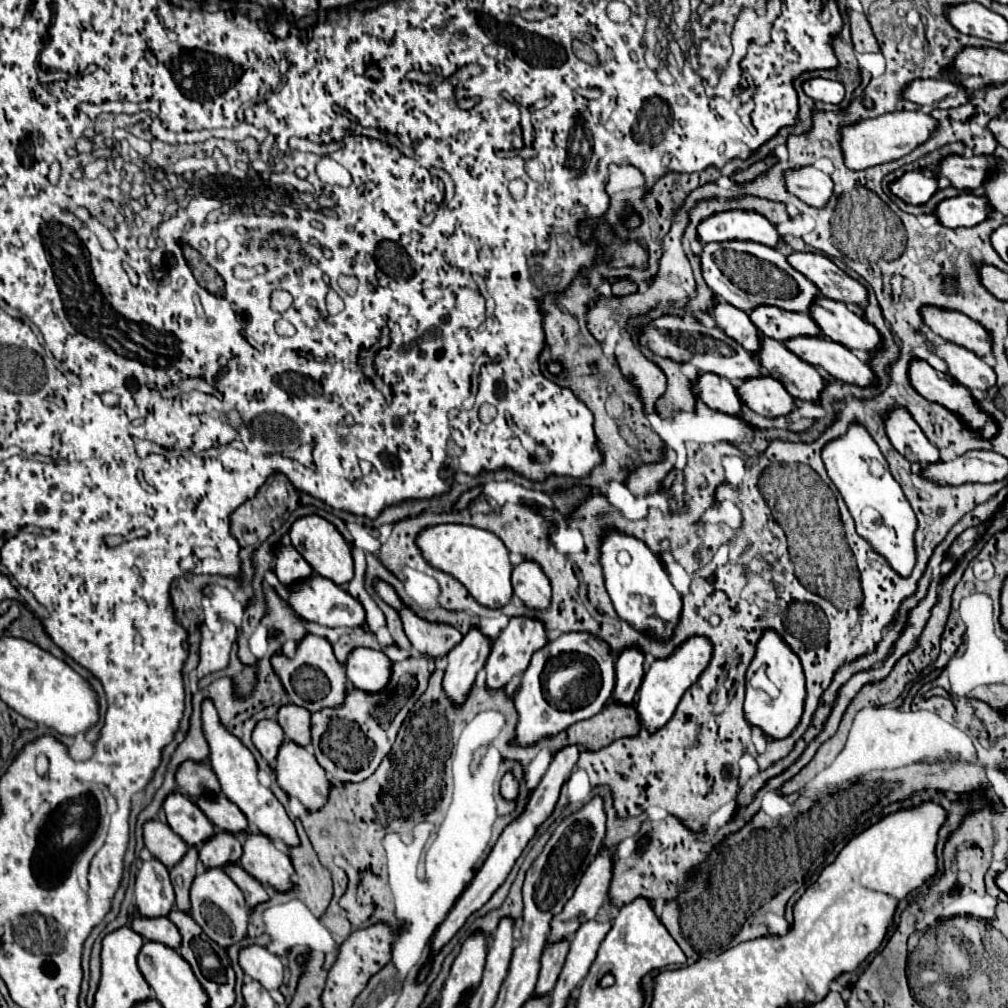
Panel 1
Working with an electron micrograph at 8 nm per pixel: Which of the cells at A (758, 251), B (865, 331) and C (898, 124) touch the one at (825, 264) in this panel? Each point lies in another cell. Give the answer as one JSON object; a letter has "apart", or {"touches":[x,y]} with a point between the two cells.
{"A":{"touches":[804,276]},"B":{"touches":[840,302]},"C":"apart"}

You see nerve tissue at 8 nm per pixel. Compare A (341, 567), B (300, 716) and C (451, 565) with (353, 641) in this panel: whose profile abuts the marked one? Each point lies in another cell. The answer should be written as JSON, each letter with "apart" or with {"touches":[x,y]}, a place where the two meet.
{"A":"apart","B":"apart","C":"apart"}

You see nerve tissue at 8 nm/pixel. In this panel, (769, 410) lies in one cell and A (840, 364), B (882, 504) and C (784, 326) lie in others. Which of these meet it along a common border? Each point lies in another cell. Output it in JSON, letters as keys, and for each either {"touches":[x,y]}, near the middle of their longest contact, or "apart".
{"A":"apart","B":"apart","C":"apart"}

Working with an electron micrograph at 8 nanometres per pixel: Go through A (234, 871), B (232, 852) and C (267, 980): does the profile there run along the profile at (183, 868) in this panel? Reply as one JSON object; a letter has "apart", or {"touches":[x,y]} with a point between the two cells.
{"A":"apart","B":{"touches":[197,857]},"C":"apart"}

